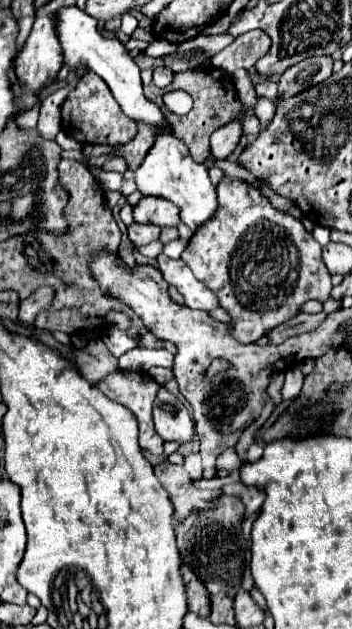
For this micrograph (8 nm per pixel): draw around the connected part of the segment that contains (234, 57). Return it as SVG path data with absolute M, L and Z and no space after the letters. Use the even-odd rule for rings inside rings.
M250 31L236 37L226 49L216 53L212 59L212 67L222 69L226 73L234 73L236 69L250 69L266 51L270 49L270 37L262 31Z

